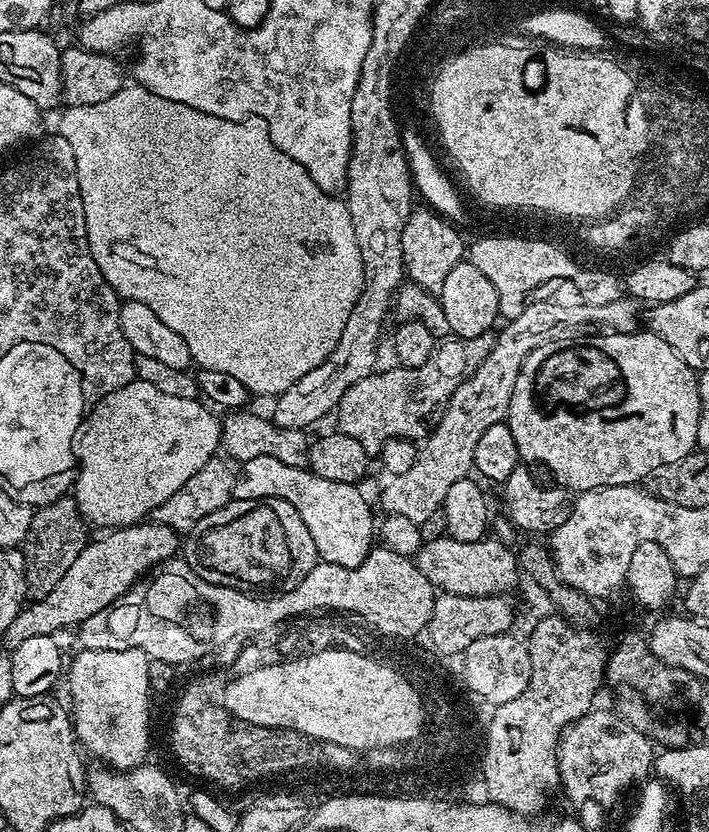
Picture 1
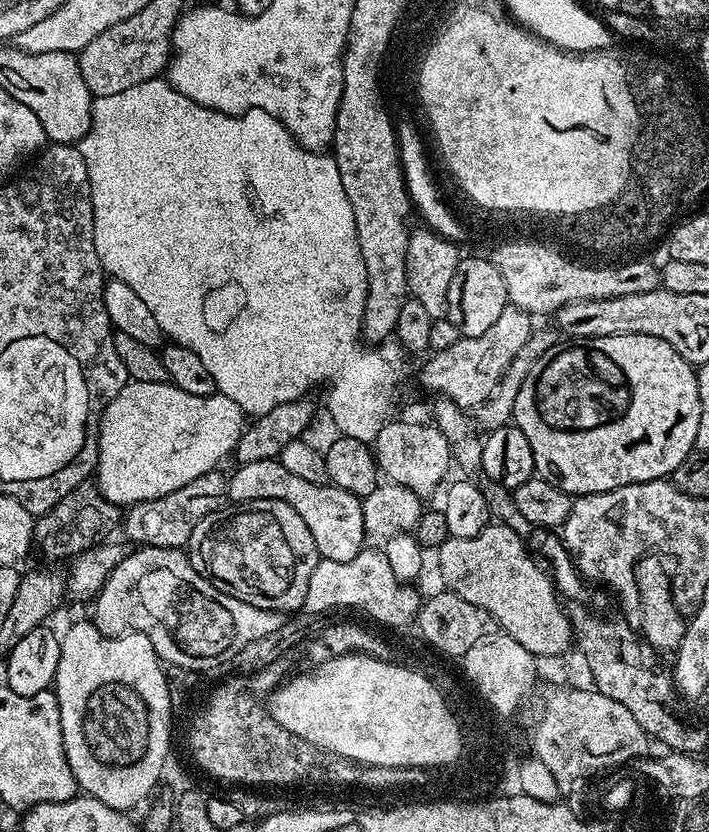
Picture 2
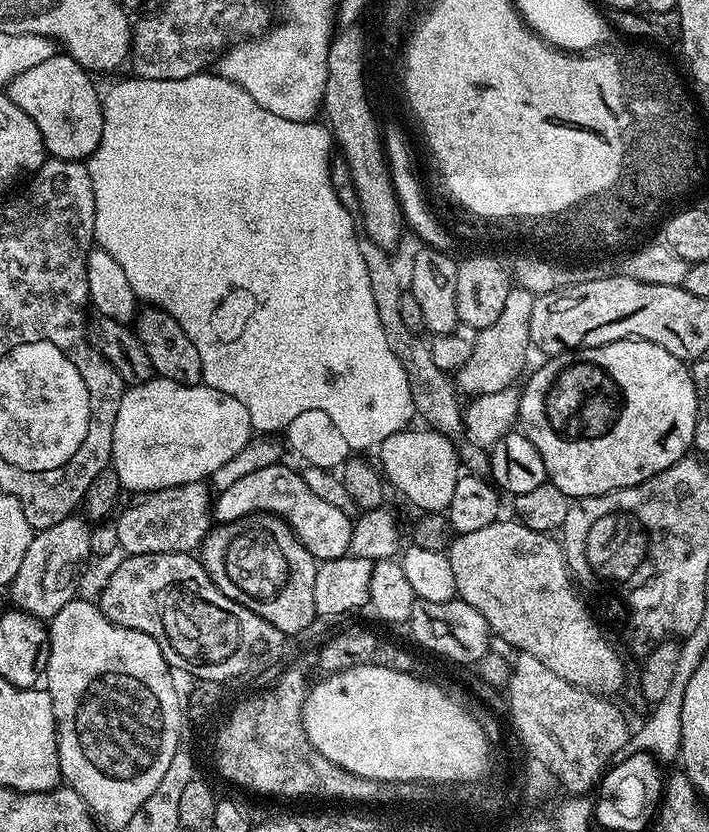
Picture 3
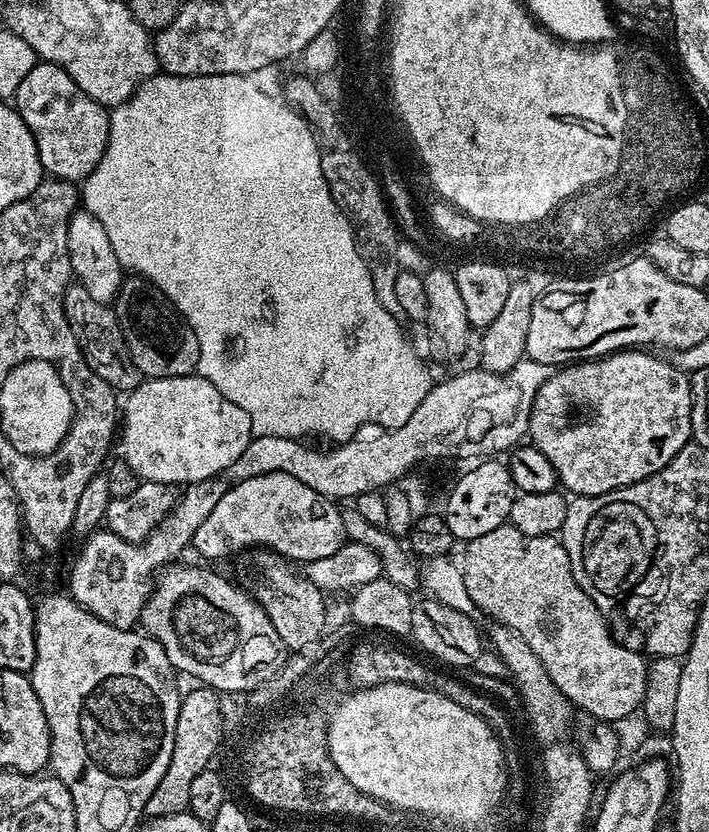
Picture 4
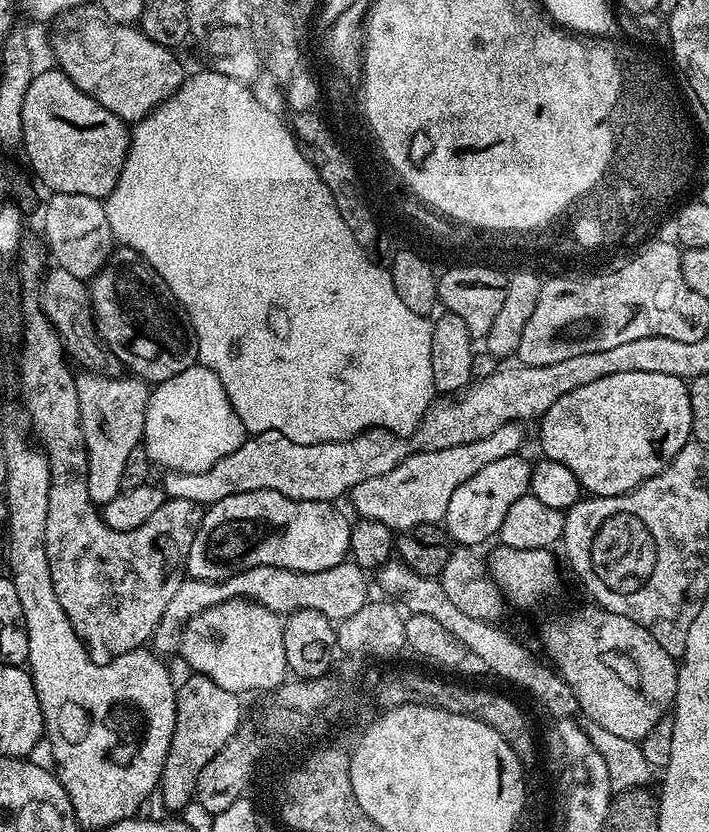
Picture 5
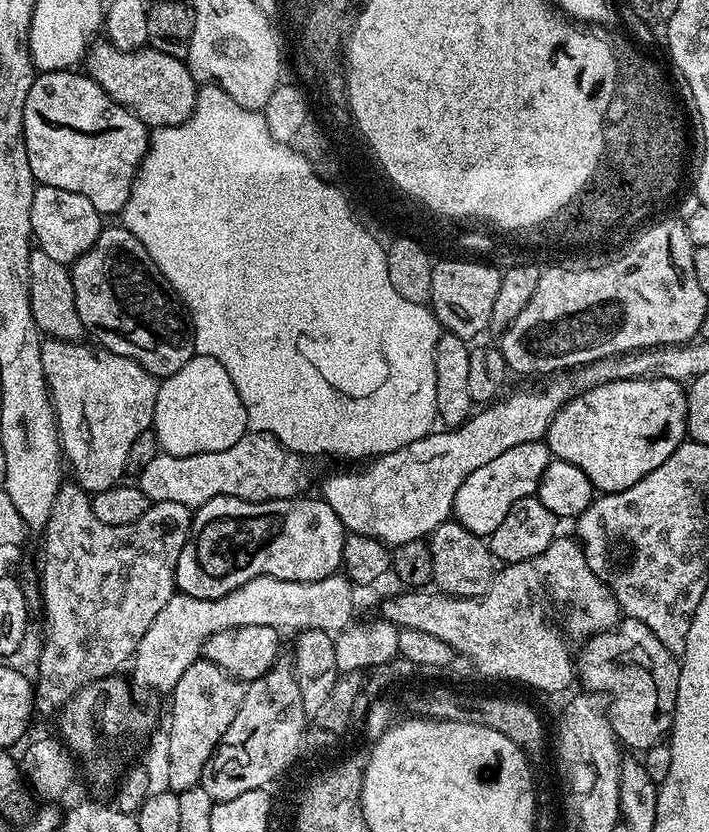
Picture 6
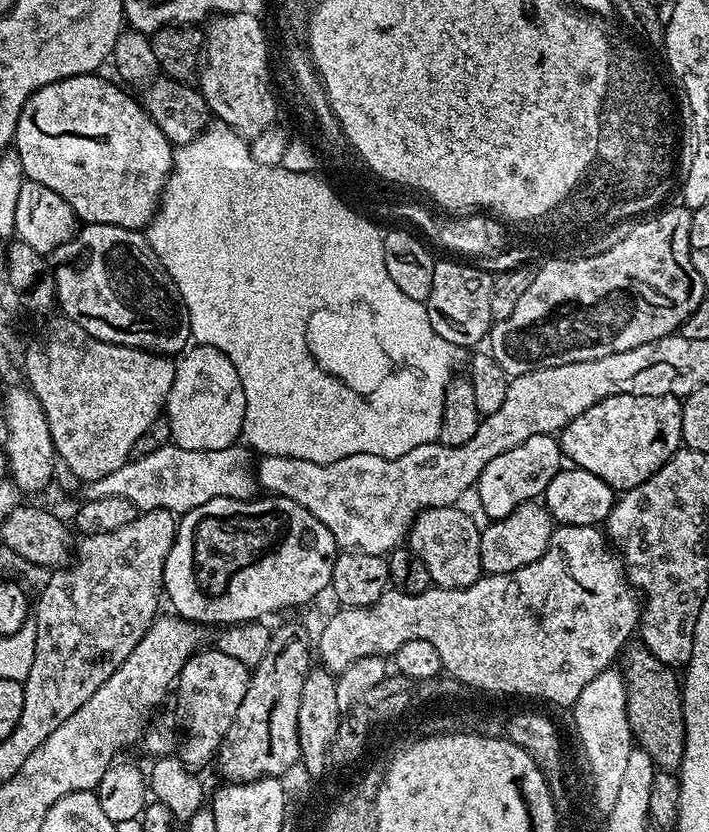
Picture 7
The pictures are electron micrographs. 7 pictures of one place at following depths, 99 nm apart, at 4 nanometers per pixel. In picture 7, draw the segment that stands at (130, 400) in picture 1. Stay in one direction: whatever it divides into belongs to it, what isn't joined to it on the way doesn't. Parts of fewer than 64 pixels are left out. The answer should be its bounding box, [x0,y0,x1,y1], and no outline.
[166,344,246,452]

